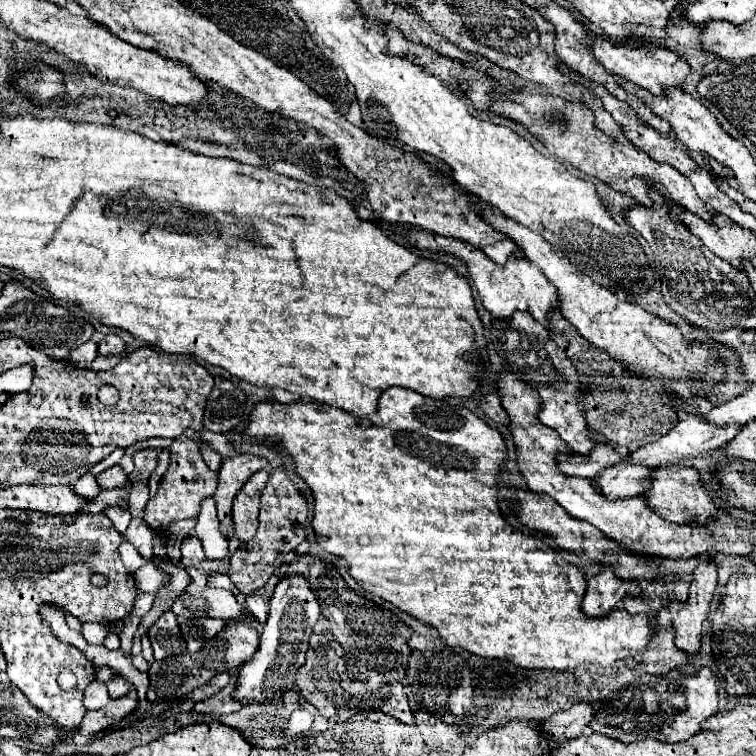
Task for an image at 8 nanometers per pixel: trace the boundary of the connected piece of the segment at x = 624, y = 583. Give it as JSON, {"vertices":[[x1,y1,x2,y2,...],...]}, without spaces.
{"vertices":[[603,570,587,582,587,592,582,602,583,612,589,617,607,616,616,604,629,594,641,590,637,580,621,580,613,570]]}

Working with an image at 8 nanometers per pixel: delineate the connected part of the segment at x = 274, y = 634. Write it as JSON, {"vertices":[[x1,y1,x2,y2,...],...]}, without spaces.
{"vertices":[[287,574,281,576,281,580,275,586,275,592,269,602,269,618,261,632,261,646,259,652,249,660,245,666,239,668,239,684,233,690,233,700,237,702,249,702,255,706,261,706,261,714,253,718,253,722,261,724,265,732,271,736,295,736,297,732,305,732,313,724,313,716,307,710,295,710,285,728,275,728,273,722,279,722,279,700,287,690,295,684,295,674,301,668,307,652,307,640,311,636,313,624,319,620,319,602,313,594,309,580,303,574]]}

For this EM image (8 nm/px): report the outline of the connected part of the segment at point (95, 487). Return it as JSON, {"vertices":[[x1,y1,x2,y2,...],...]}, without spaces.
{"vertices":[[87,472,85,476,81,476,77,482,75,482,75,492,79,494,79,496,83,496,83,498,95,498,99,492,101,492,101,486,99,486,99,482,97,482,97,478,91,474,91,472]]}

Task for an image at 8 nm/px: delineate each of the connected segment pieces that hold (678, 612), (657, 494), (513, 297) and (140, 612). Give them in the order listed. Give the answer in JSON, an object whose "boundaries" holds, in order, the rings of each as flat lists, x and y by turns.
{"boundaries":[[[703,560,693,572,689,586,689,598,685,602,667,602,675,626,675,644,687,652,699,652,701,646,701,622,707,618,709,602,717,588,717,564]],[[665,464,663,468,655,470,655,482,645,490,645,496,651,504,651,508,665,520,671,522,705,522,711,516,717,514,717,506,709,494,709,490,705,490,699,472,689,466,689,464]],[[395,230,403,236,409,238,409,242,421,250,441,250,441,252,447,252,447,254,453,254,457,258,461,258,467,268,469,268,469,274,473,278,473,284,481,296,481,302,483,306,495,316,495,318,501,318,501,320,509,320,513,316,513,312,521,310,521,312,529,312,539,324,543,324,545,328,549,328,549,314,555,312,561,304,559,300,559,294,557,294,557,288,553,284,549,284,549,280,543,276,543,272,529,264,529,260,525,258,509,258,509,262,505,264,505,268,501,270,501,266,493,264,479,248,473,248,469,242,463,242,463,240,457,240,457,238,447,238,447,236,439,236,439,234,433,234,433,232,425,232,425,230]],[[138,591,131,614,139,618,144,617,154,603,155,595]]]}

